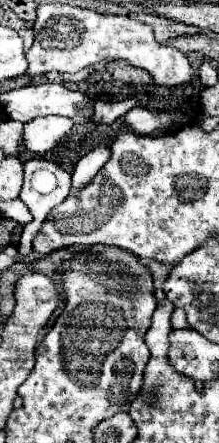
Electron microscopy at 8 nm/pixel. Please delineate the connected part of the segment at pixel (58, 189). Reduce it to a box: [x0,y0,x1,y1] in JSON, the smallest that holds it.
[19,159,71,257]

